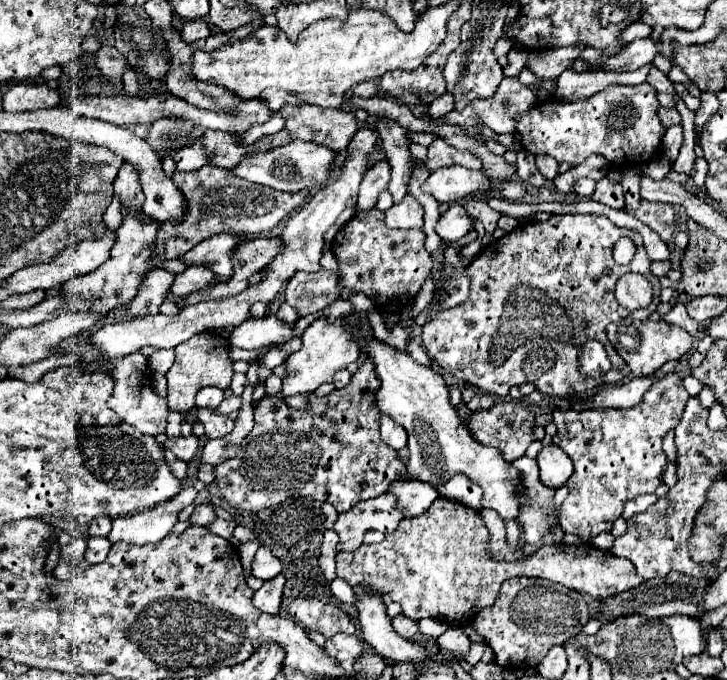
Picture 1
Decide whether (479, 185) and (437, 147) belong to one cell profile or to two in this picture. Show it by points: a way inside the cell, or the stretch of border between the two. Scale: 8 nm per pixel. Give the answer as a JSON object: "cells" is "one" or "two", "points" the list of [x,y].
{"cells":"two","points":[[431,173],[438,171],[440,168],[457,165],[468,167],[470,170],[483,170]]}

